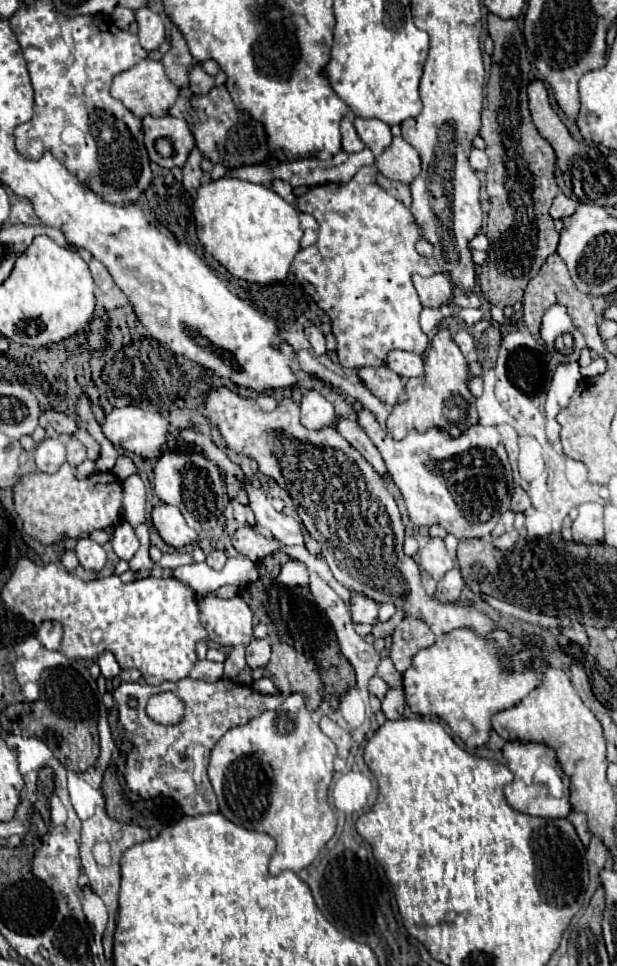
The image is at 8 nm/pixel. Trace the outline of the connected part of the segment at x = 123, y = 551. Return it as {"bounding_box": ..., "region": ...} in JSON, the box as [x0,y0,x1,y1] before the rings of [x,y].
{"bounding_box":[111,521,139,561],"region":[[[123,521],[123,523],[119,523],[115,527],[111,545],[113,545],[113,551],[117,553],[117,557],[123,559],[123,561],[131,561],[131,557],[137,553],[139,541],[137,541],[137,537],[133,533],[133,527],[127,521]]]}

